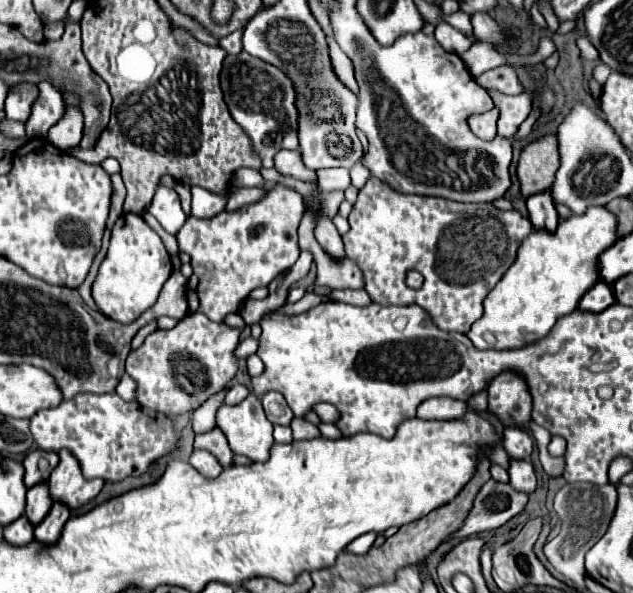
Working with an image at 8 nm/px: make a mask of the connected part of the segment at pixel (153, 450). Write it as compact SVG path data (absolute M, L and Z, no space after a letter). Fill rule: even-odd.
M86 392L72 400L64 400L56 408L38 410L30 418L30 432L36 446L42 450L60 452L62 448L68 448L80 460L86 478L104 478L110 482L144 474L154 460L176 448L178 438L172 422L164 414L150 412L136 402L126 402L116 392Z

